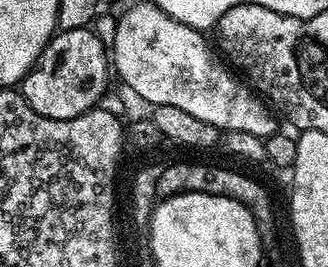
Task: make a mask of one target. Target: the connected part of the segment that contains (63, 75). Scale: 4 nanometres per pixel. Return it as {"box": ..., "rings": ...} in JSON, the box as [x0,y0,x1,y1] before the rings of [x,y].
{"box":[22,30,110,120],"rings":[[[60,30],[52,35],[22,83],[23,96],[34,112],[54,120],[70,120],[93,109],[105,95],[109,89],[110,54],[105,39],[103,42],[94,31]]]}

